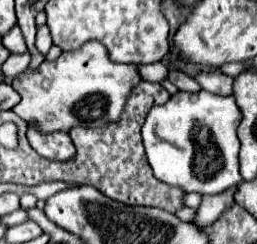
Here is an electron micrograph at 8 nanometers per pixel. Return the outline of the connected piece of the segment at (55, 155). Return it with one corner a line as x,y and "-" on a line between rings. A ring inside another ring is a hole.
28,129
28,141
32,149
52,161
70,161
76,155
76,147
70,139
70,135
64,133
52,133
52,135
40,135
40,131

